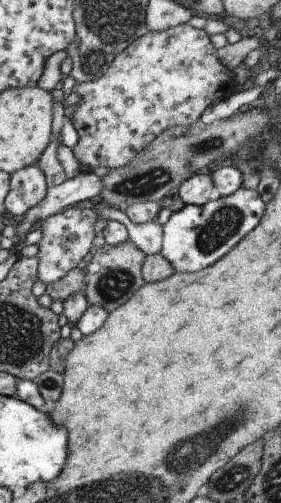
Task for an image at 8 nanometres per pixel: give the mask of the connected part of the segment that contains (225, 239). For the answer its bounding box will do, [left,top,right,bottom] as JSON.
[160,187,265,273]

